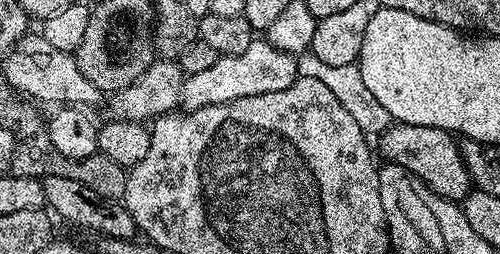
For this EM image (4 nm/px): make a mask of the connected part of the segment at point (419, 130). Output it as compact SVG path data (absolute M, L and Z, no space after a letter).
M395 123L381 134L377 142L379 142L377 151L380 156L382 151L383 161L404 166L404 170L416 174L416 178L420 178L433 192L440 194L446 200L461 202L470 195L471 177L465 168L459 141L451 133L432 126Z

